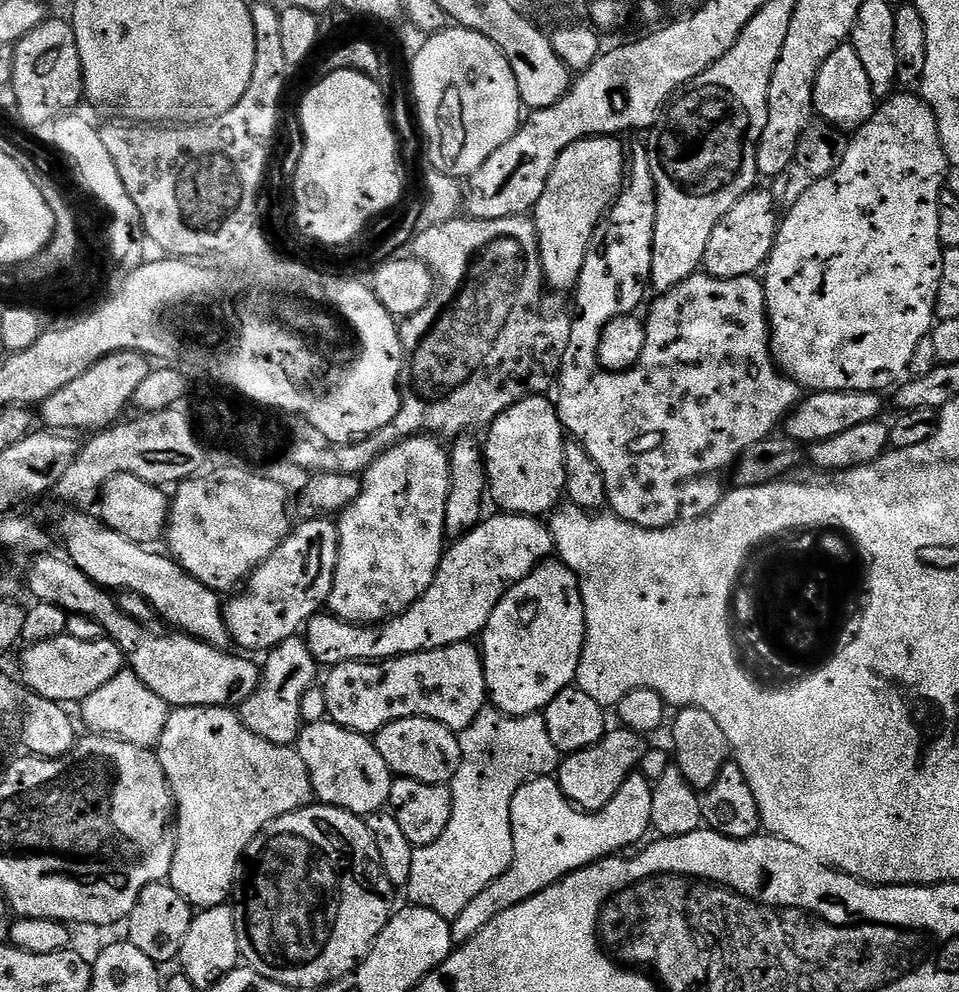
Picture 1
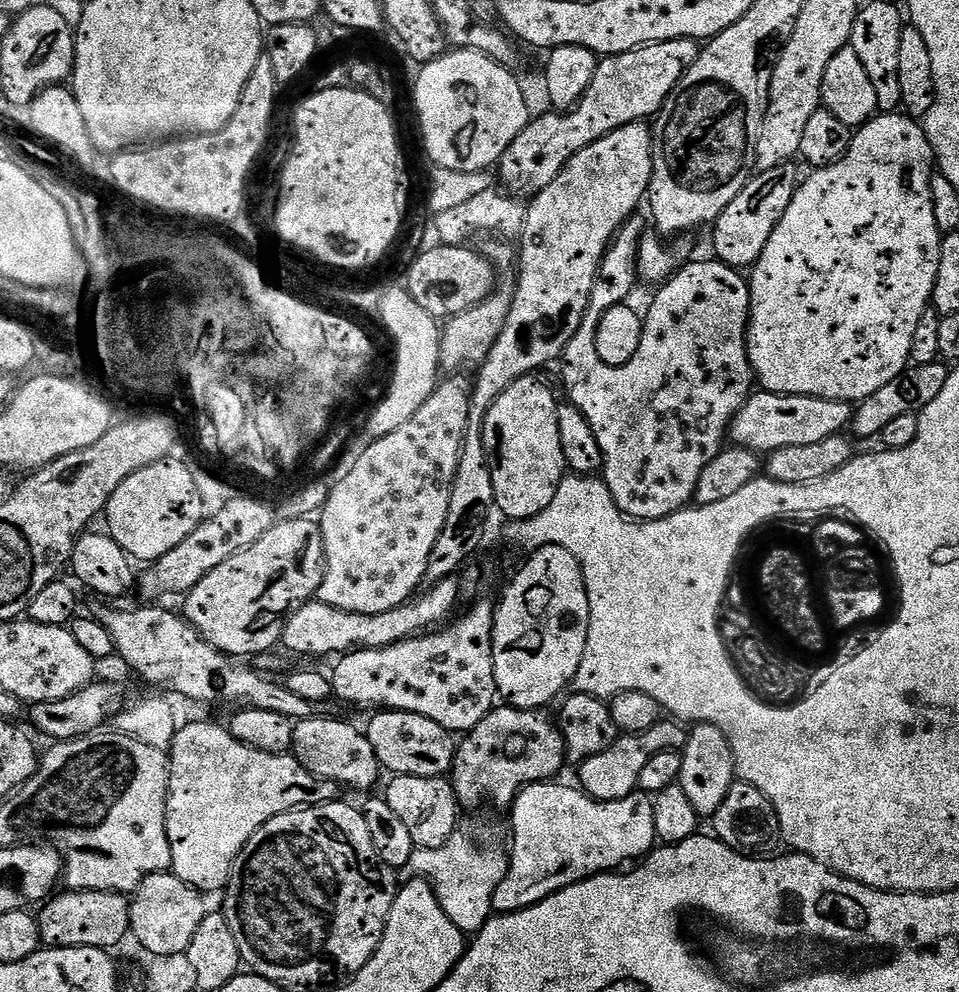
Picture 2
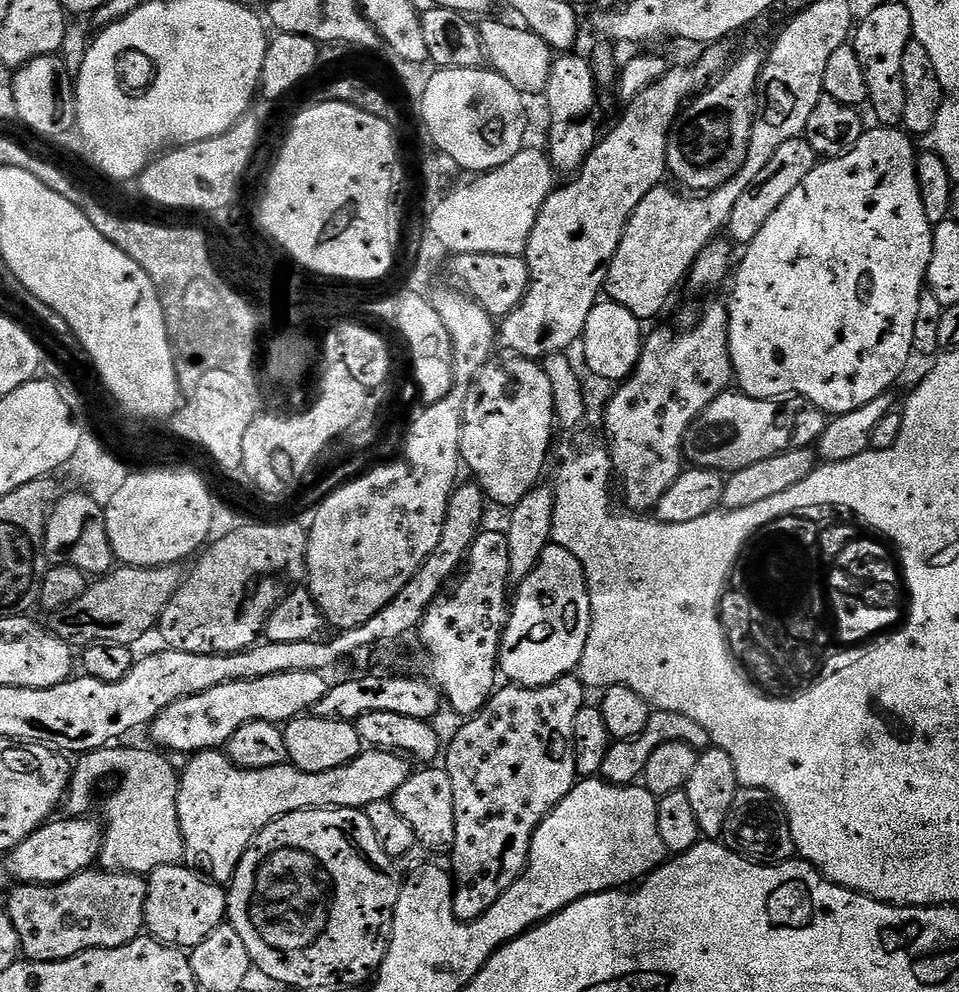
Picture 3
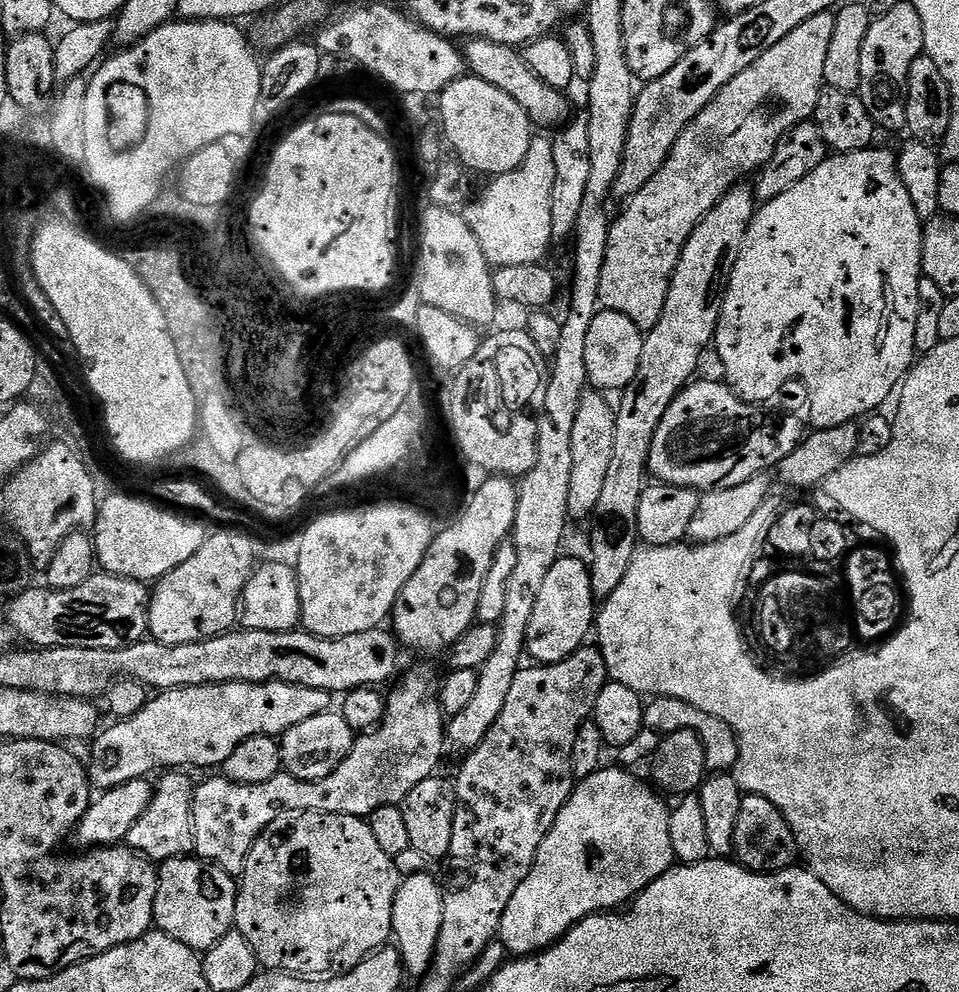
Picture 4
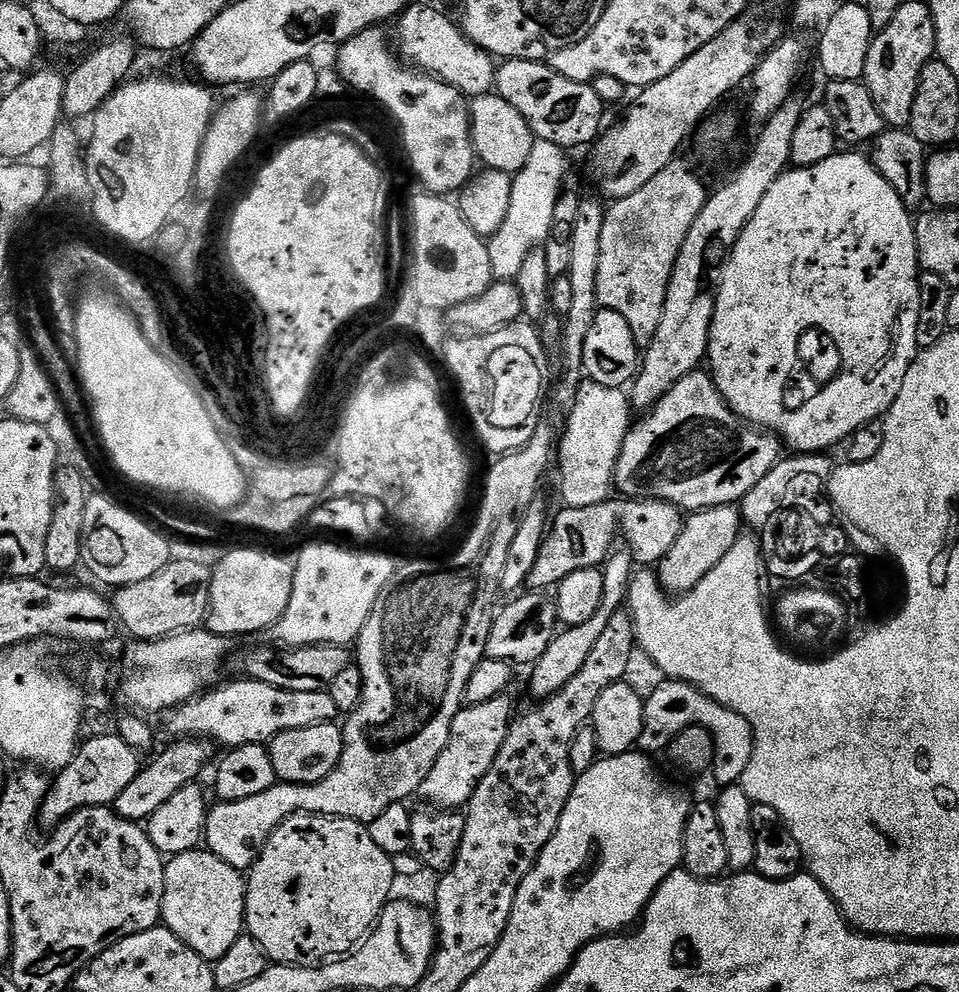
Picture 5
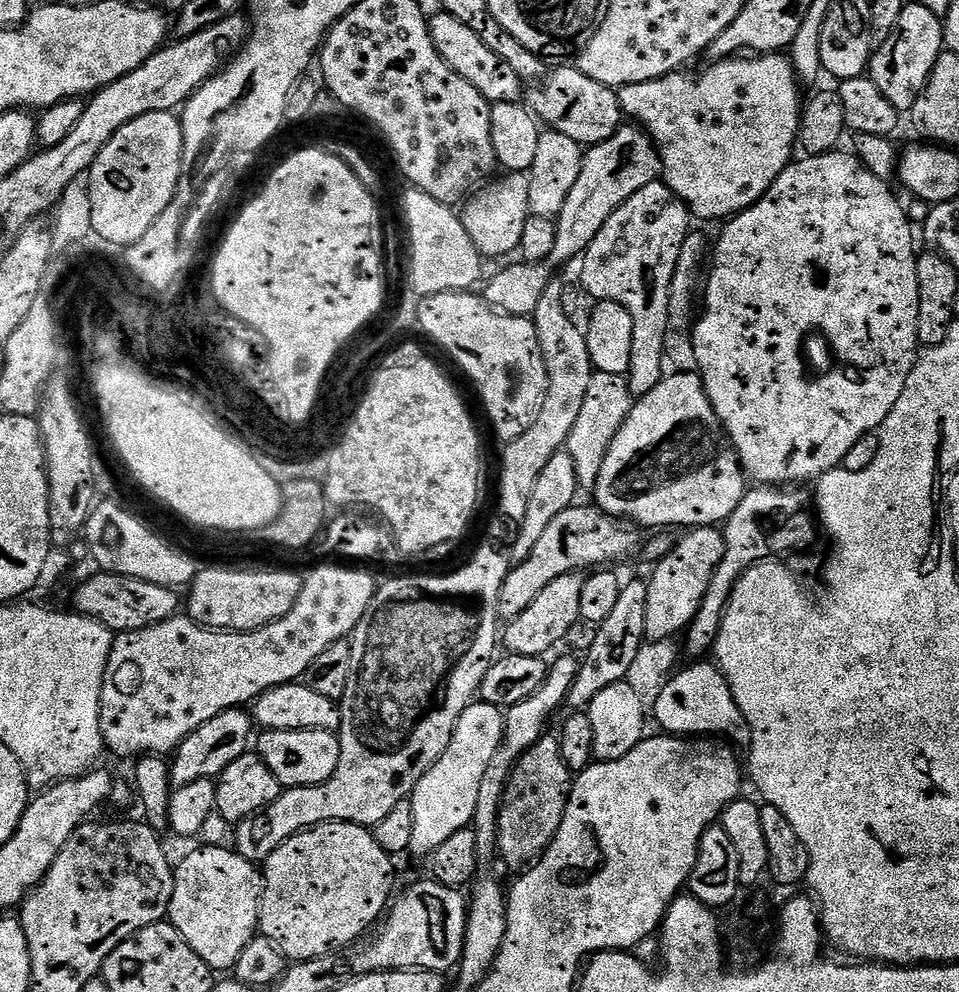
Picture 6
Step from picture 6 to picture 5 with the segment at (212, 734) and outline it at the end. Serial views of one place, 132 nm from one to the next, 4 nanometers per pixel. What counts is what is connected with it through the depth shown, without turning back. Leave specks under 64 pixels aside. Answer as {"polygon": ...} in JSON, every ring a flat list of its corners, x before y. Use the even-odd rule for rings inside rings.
{"polygon":[[180,738,172,743,176,744,170,745,165,752,157,751,151,757,153,760,141,767,134,782,130,782,130,786,126,786,122,794,118,794,114,810,122,818,146,822,162,806,166,806,166,802,170,802,170,798,174,798,174,794,178,794,182,786,197,783,201,779,199,776,203,774,204,767,212,756,213,745,204,738]]}

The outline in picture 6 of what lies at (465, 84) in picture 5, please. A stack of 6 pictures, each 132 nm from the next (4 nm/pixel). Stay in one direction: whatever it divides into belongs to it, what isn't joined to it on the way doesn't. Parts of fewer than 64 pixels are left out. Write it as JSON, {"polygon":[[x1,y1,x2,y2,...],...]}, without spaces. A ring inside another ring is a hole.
{"polygon":[[437,11,437,16,431,17,428,29,432,35,434,46,438,50,438,54,448,65,458,74,462,74,462,78,466,78,466,82,470,82,470,86,474,86,474,90,478,90,478,94,482,94,488,99,489,104,515,104,521,99,522,81,519,76,510,70,510,66,500,60,498,54,494,54,489,46,484,42,470,26,460,22,458,18,452,17,446,11]]}

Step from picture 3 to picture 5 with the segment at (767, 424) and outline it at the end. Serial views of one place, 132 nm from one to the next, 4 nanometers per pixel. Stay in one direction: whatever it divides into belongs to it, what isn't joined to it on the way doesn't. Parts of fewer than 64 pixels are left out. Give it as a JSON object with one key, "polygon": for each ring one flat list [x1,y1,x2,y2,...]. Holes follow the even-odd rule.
{"polygon":[[697,370,686,374,686,378,679,380,679,382,657,402,655,408,651,409,643,418,637,419,635,423,629,427,628,436,624,440,620,457,616,463,614,488,617,493,621,492,619,494,621,497,639,498,641,500,665,500,688,514,703,512,704,509,713,508,714,506,726,506,727,504,736,506,739,505,746,494,750,494,750,490,754,490,754,486,758,486,758,482,762,482,762,478,766,478,768,471,782,459,782,451,780,452,780,448,782,449,781,441,777,439,771,431,761,430,759,427,749,424,747,420,738,418,736,413,728,407,728,403,720,397,720,391,716,389,716,383,713,382,711,375,709,375,707,371]]}

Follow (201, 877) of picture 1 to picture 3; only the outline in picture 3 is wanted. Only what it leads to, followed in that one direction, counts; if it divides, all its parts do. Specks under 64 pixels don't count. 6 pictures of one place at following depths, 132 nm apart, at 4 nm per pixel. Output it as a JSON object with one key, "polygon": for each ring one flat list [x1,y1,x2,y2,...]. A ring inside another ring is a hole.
{"polygon":[[368,750,349,764,325,772,304,772,292,763,270,766,270,770,239,768,223,751,197,752,179,773,178,818,184,839,183,863,224,886,232,879,236,867,242,862,246,850,263,828,274,823,279,816,301,812,307,808,359,808,367,810,374,802,391,800,393,794,410,775,410,764,395,752]]}

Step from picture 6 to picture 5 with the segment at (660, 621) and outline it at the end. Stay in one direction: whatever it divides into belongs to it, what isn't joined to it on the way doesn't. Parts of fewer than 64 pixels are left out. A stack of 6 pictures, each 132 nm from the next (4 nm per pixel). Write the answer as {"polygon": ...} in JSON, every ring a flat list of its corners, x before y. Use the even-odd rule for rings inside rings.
{"polygon":[[731,504,691,513,685,519,684,529,678,534,678,542,670,546,670,554,666,554,666,558,658,565,660,587,676,598,685,596,687,592,694,590,694,586,698,586,698,582,702,582,702,578,706,578,706,574,710,574,710,570,714,570,714,566,718,566,718,562,722,562,722,558,726,558,726,554,732,551,733,546,741,539,740,528,742,529,740,509]]}

